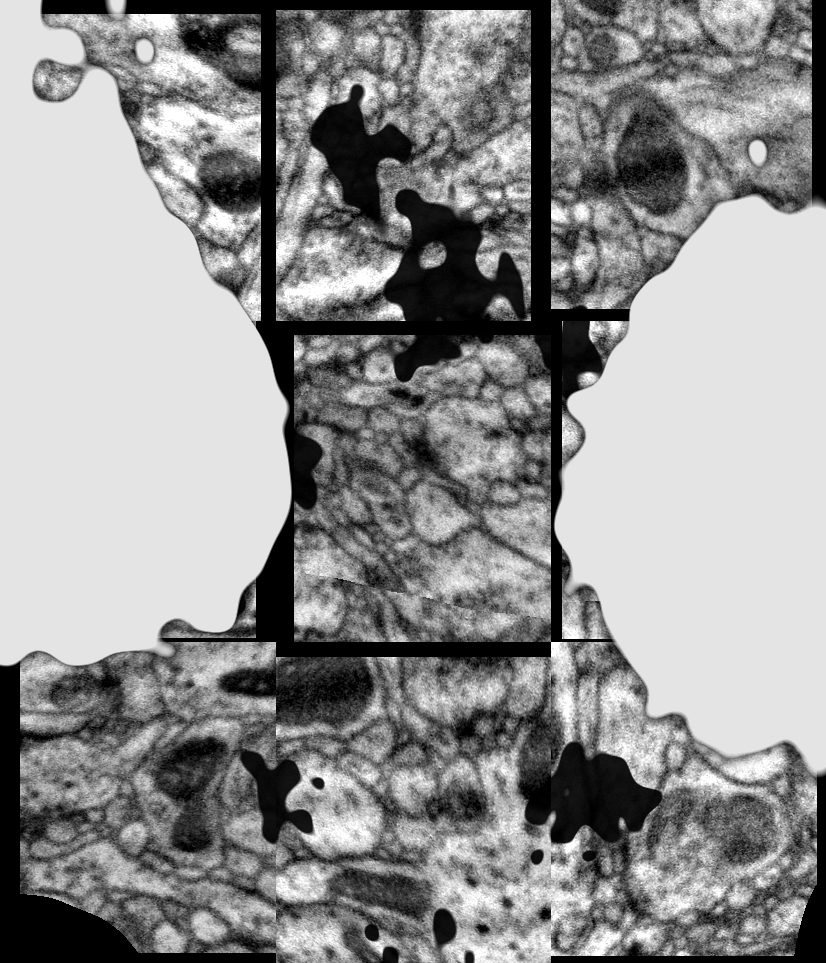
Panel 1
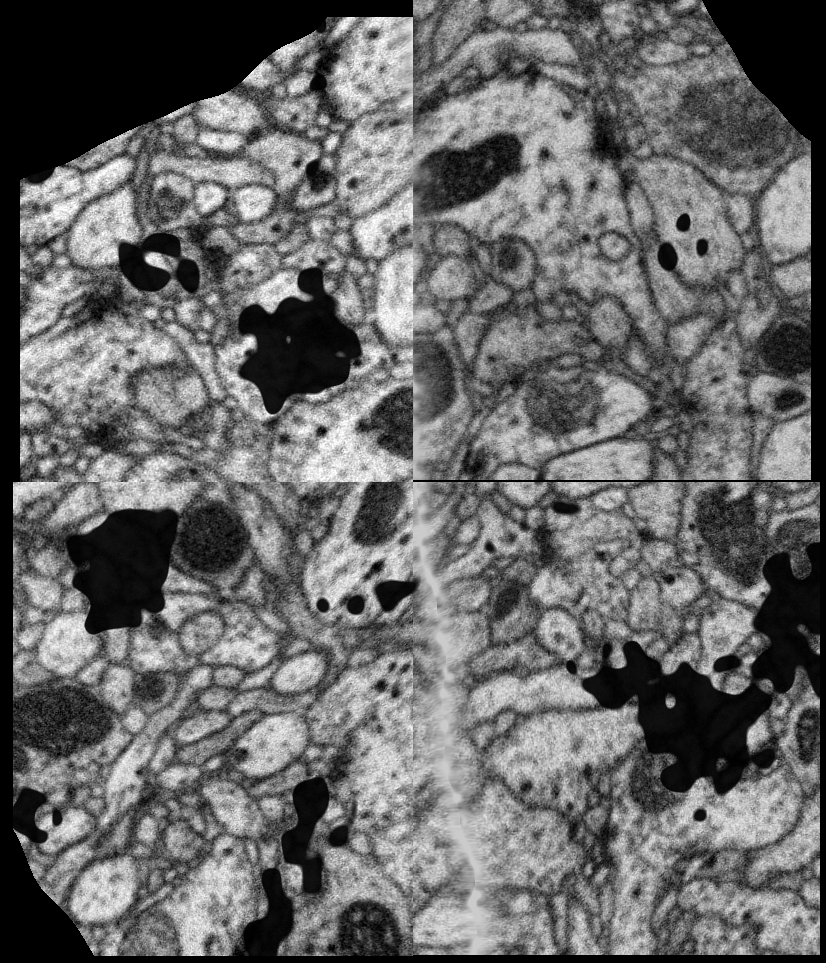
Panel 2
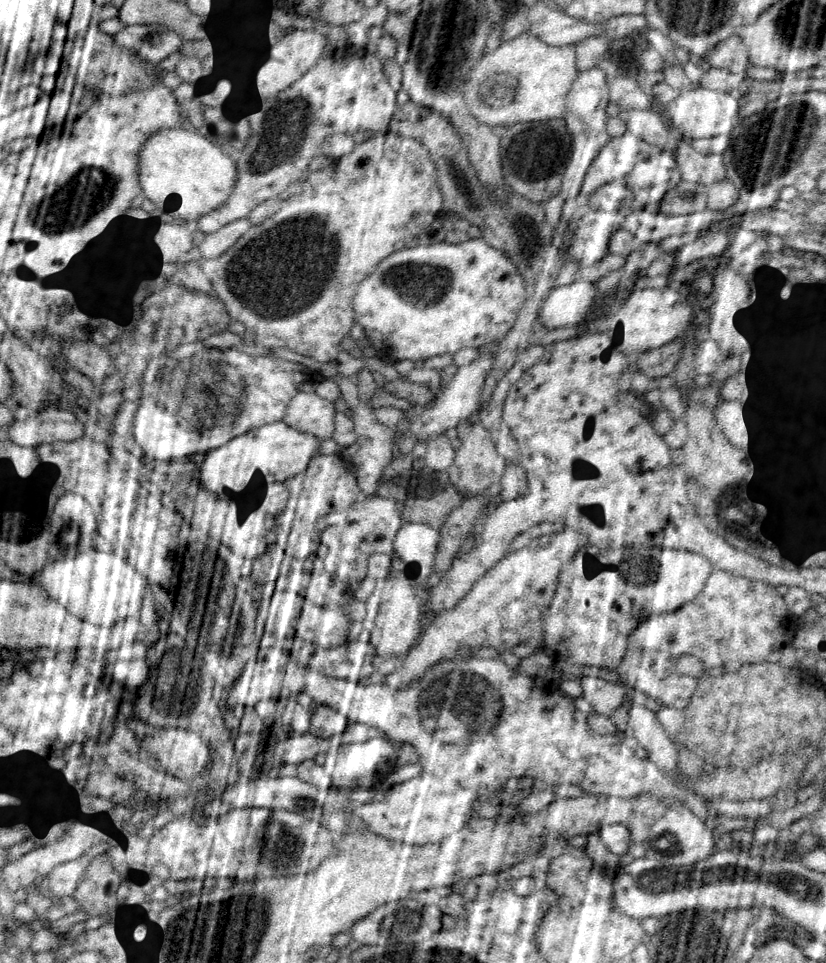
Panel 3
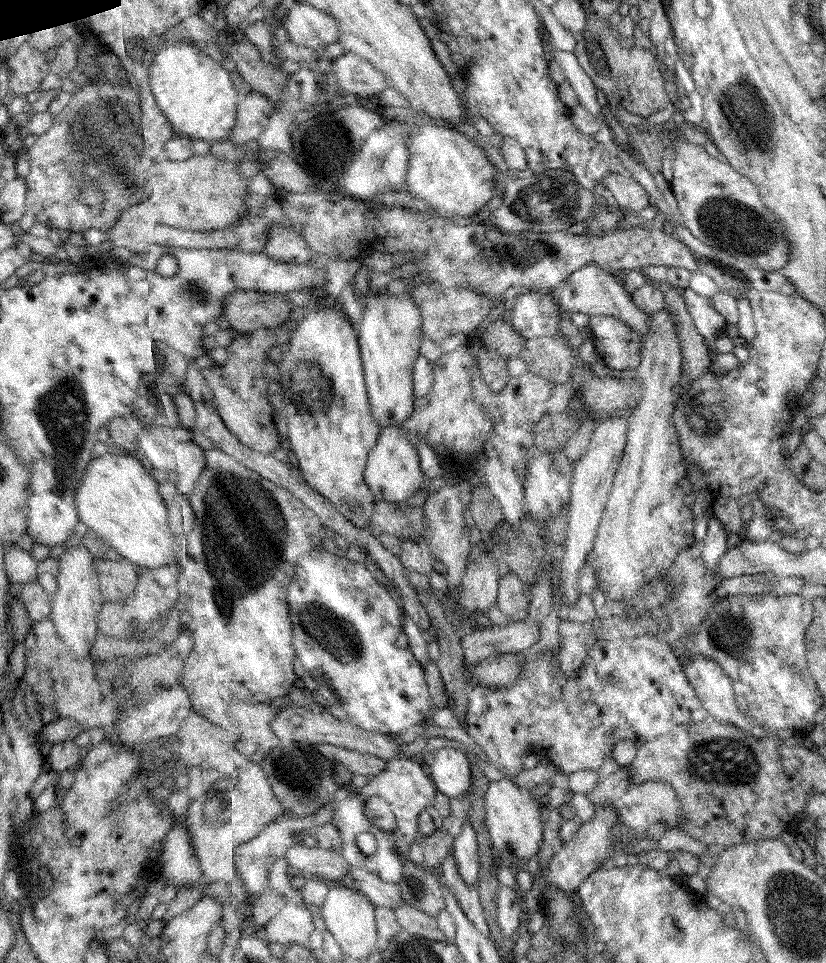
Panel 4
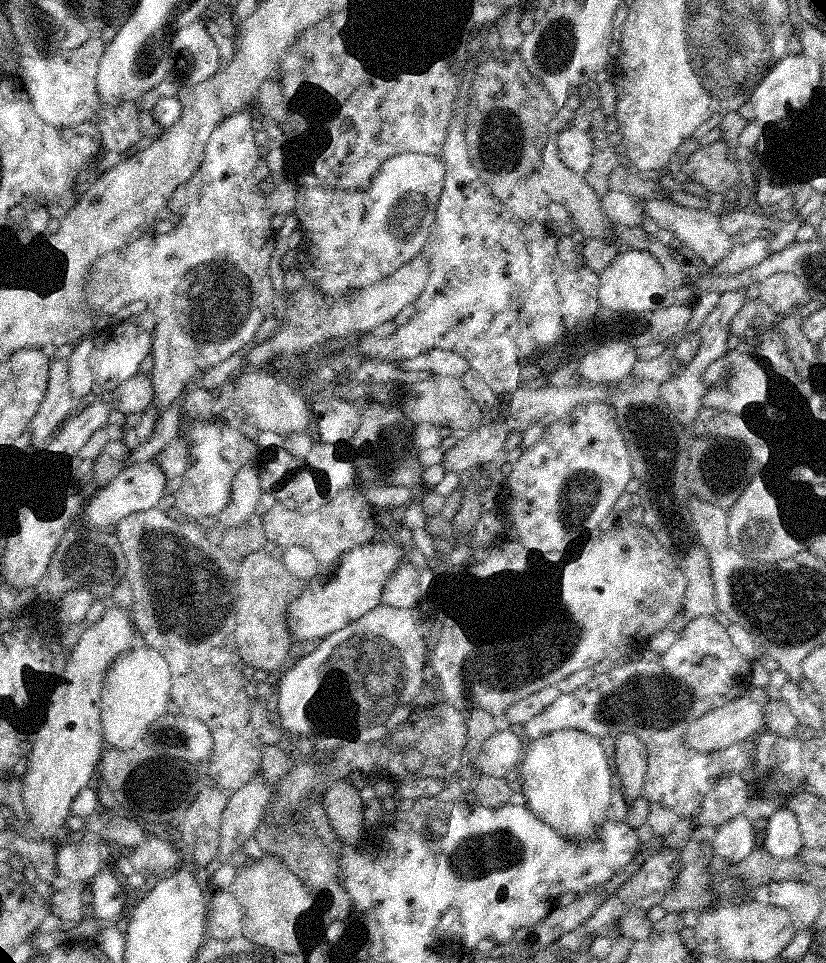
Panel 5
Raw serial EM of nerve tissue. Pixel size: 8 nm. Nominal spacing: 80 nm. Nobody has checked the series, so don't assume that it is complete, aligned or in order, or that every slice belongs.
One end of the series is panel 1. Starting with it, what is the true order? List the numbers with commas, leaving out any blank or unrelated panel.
1, 4, 2, 3, 5

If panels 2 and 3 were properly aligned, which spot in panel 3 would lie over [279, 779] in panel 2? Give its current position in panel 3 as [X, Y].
[679, 350]

